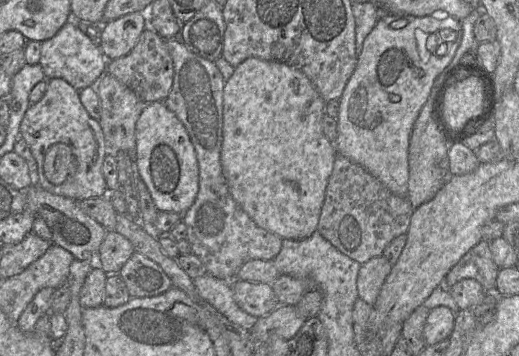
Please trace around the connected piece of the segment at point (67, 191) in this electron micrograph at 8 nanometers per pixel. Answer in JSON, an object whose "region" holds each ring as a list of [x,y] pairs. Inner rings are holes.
{"region":[[[61,78],[47,80],[43,97],[31,104],[20,124],[20,137],[28,144],[37,163],[38,186],[59,196],[75,201],[105,197],[109,190],[102,173],[102,165],[108,154],[104,134],[99,121],[92,118],[82,105],[79,91]],[[59,142],[69,146],[73,156],[73,172],[59,185],[48,181],[44,174],[44,158],[49,148]]]}

